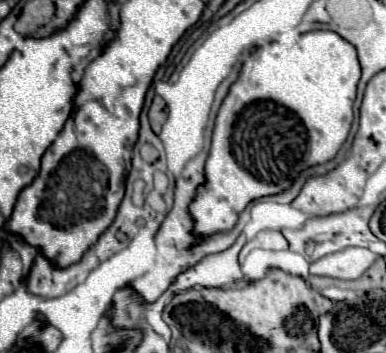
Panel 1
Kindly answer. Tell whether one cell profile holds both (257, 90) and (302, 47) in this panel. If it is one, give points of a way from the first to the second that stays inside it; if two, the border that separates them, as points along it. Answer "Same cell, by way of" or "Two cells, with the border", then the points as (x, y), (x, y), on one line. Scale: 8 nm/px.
Same cell, by way of (287, 75)

